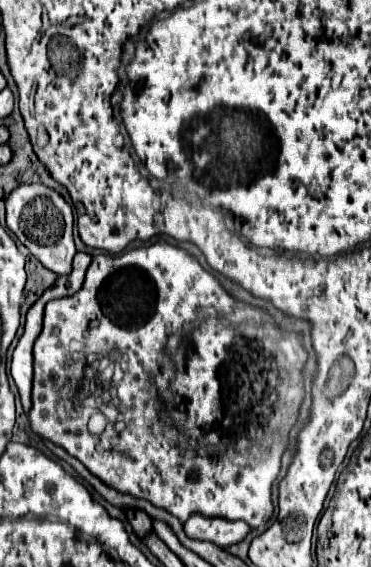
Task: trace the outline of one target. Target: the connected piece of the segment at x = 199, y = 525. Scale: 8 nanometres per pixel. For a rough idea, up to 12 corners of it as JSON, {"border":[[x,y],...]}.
{"border":[[191,517],[185,533],[217,547],[241,543],[247,523]]}

